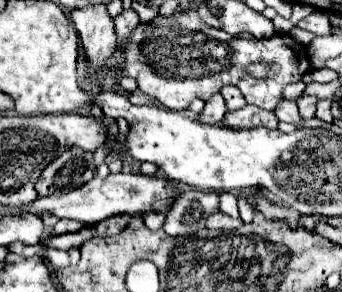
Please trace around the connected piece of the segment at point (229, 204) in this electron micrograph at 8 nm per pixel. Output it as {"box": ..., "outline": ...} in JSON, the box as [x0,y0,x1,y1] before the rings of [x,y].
{"box":[219,192,237,218],"outline":[[[225,192],[225,194],[221,194],[221,206],[219,206],[219,212],[223,212],[223,214],[229,214],[229,216],[237,218],[237,198],[227,196],[227,192]]]}

